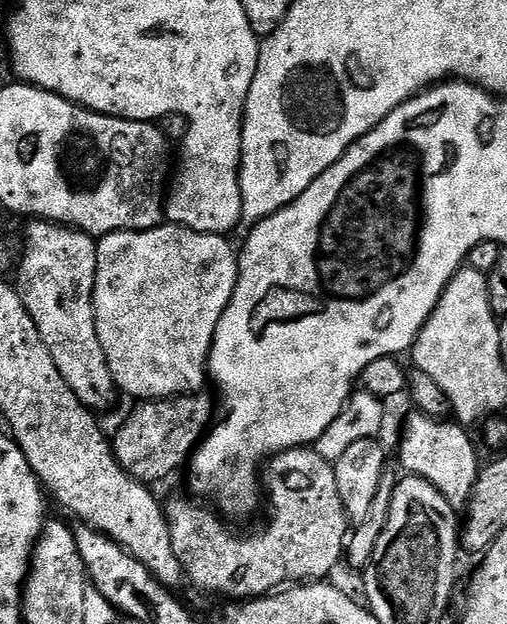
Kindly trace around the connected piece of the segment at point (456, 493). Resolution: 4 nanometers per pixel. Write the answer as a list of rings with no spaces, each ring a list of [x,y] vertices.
[[[411,413],[403,423],[403,436],[399,439],[399,463],[404,467],[402,470],[408,475],[416,475],[429,481],[429,485],[442,493],[451,507],[466,508],[481,468],[481,460],[479,461],[479,455],[475,452],[471,434],[458,421]]]

